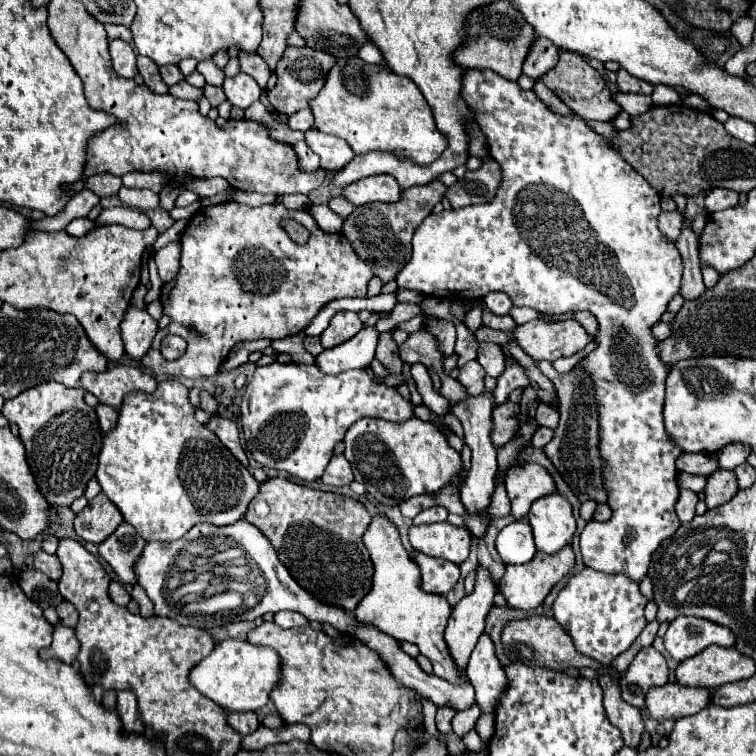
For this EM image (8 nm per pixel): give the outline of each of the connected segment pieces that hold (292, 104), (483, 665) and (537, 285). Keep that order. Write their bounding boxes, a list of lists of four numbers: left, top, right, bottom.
[[267,47,335,115],[467,633,509,713],[397,69,681,583]]

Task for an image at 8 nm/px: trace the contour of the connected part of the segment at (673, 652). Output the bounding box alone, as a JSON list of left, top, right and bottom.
[665,617,733,661]

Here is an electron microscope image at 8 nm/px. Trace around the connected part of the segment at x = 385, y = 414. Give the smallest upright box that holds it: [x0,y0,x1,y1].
[241,361,413,481]

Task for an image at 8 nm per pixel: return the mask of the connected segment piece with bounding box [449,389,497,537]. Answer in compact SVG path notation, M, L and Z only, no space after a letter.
M483 391L481 395L467 395L459 403L449 403L449 411L461 421L465 429L465 443L471 447L473 461L471 461L471 471L465 479L465 485L461 489L461 501L465 505L465 511L469 517L465 517L467 529L473 533L473 537L483 537L487 523L483 523L477 513L483 511L489 503L491 491L495 489L495 473L497 473L497 447L491 441L491 429L493 429L493 409L495 409L495 397L493 391Z

